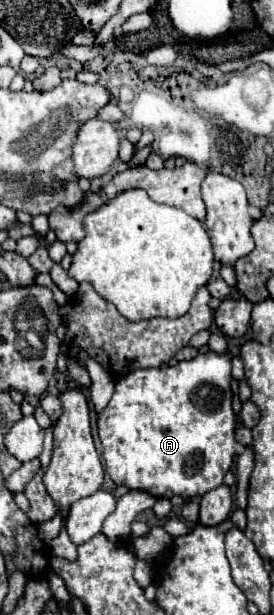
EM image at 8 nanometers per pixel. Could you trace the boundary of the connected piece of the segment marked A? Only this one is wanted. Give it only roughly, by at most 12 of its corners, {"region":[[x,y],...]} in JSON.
{"region":[[231,357],[135,369],[99,413],[115,485],[201,497],[237,455]]}

